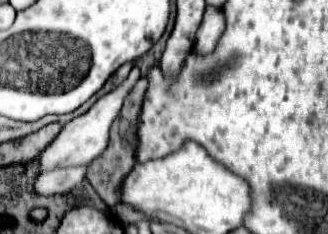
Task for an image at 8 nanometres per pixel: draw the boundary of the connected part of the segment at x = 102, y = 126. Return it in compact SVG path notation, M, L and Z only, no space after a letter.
M133 68L129 78L125 80L125 84L121 84L117 90L101 96L85 114L73 118L71 122L63 124L61 132L53 138L51 144L47 144L39 156L39 172L47 172L47 170L55 170L55 168L67 168L67 166L83 166L89 164L91 160L95 160L105 148L107 148L107 140L109 140L109 128L115 120L115 116L119 116L119 108L123 106L123 100L127 96L127 92L131 90L131 84L135 84L135 80L141 76L139 68Z

